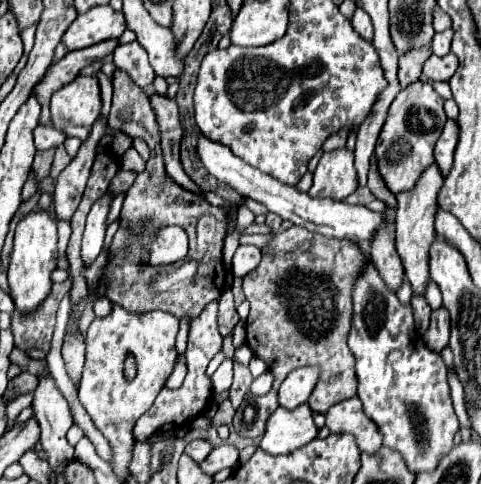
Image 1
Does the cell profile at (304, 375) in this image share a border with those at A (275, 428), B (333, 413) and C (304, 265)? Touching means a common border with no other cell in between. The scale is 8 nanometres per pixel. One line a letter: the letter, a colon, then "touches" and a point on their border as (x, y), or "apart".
A: touches (294, 408)
B: apart
C: touches (303, 367)

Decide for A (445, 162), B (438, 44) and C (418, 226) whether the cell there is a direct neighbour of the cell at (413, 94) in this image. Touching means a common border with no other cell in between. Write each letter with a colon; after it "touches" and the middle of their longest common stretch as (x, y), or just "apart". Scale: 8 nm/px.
A: touches (436, 141)
B: apart
C: touches (417, 181)

